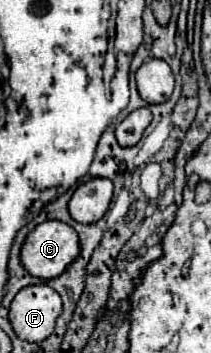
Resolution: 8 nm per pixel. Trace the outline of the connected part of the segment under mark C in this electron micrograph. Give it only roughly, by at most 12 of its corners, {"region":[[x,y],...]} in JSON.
{"region":[[45,221],[29,233],[21,263],[55,279],[79,253],[77,231]]}

